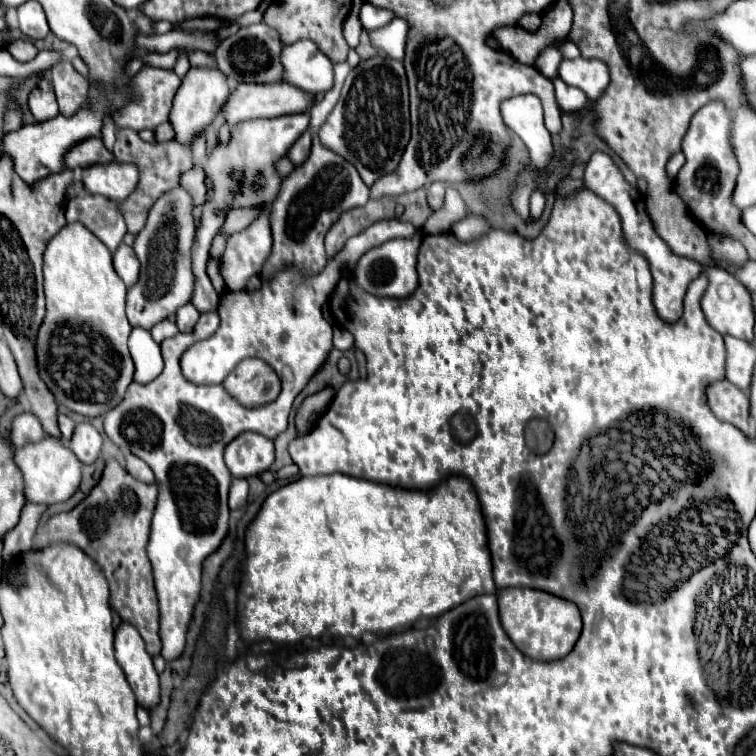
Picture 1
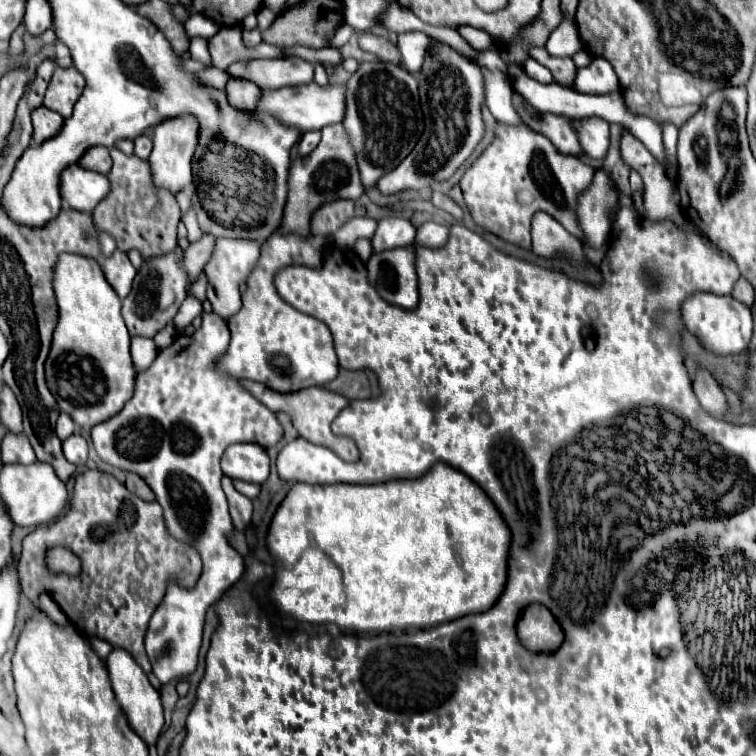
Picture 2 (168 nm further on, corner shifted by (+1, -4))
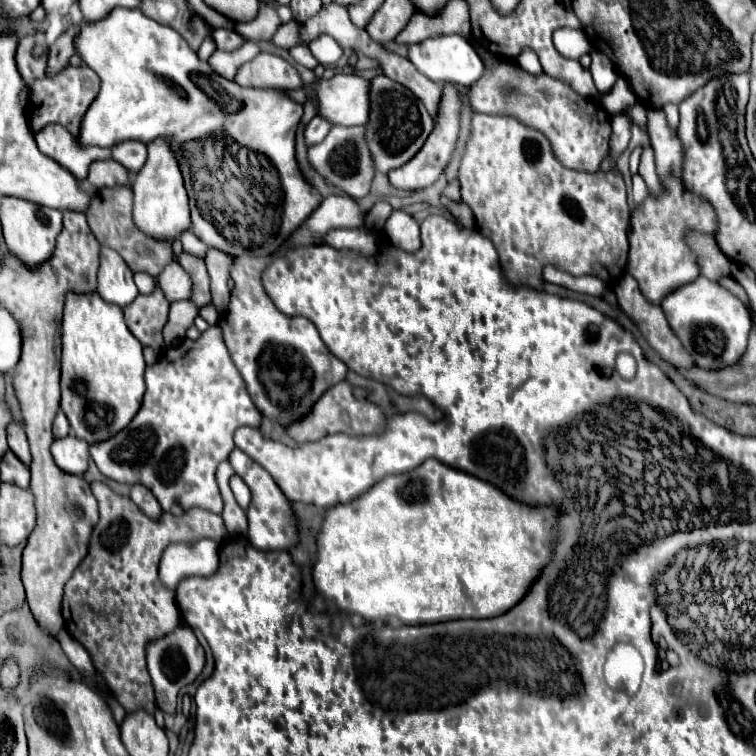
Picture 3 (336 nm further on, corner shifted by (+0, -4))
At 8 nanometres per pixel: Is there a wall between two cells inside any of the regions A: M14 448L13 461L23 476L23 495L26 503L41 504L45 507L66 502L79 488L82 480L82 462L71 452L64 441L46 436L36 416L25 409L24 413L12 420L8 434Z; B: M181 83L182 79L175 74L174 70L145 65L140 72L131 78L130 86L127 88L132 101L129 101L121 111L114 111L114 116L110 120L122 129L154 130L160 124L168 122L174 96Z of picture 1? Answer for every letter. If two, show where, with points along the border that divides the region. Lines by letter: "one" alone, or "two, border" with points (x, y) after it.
A: two, border (46, 436), (39, 441), (26, 443), (14, 449)
B: one

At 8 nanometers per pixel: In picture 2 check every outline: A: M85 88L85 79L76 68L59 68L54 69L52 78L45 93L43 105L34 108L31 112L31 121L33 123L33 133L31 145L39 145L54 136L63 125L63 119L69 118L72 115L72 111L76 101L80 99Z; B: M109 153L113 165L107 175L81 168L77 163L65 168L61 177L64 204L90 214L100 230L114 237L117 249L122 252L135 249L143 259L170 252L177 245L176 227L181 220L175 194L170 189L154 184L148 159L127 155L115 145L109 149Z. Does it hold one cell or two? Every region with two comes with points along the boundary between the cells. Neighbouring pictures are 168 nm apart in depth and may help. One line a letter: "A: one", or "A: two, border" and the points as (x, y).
A: two, border (42, 105), (53, 109), (62, 119)
B: two, border (107, 174), (112, 186), (109, 193), (97, 204), (91, 214)

